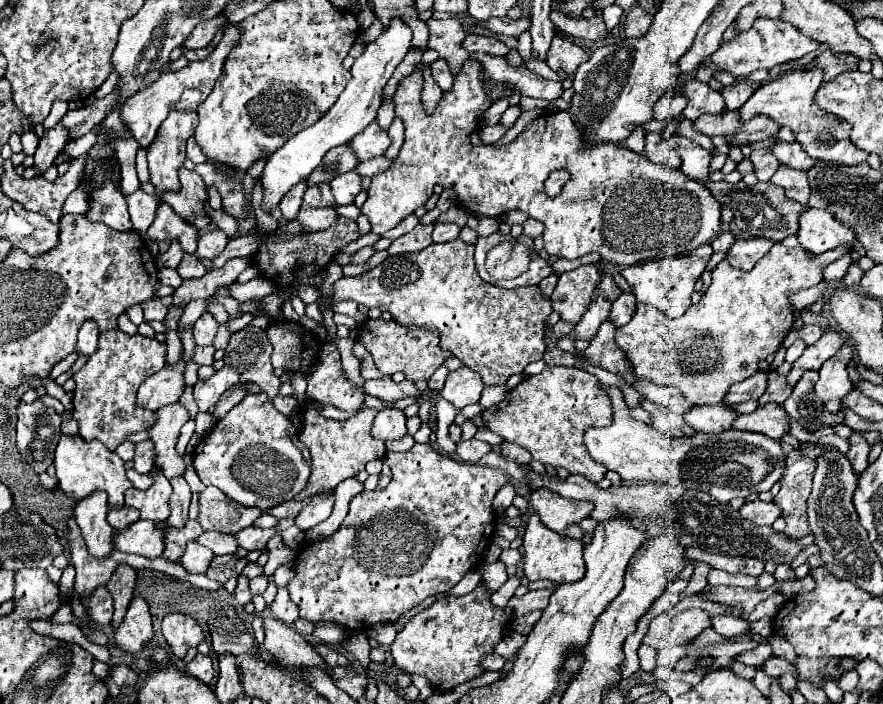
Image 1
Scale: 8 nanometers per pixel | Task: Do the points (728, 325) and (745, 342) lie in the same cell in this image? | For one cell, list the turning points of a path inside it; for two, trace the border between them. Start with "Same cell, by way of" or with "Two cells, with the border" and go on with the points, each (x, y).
Same cell, by way of (736, 333)

